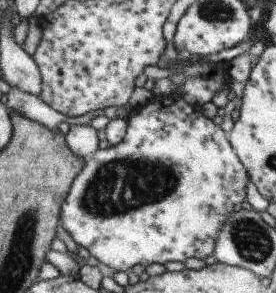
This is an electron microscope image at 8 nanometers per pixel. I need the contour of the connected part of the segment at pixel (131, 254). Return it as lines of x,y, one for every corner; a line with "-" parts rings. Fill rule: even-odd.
177,93
170,96
156,96
144,107
133,109
126,121
127,131
124,140
108,149
97,150
86,161
87,165
84,167
82,175
76,179
71,196
64,203
64,213
62,213
64,227
78,241
78,246
86,248
90,252
90,256
96,257
100,263
111,267
114,271
126,272
128,269
133,269
134,265
166,264
168,261
186,262
186,259
192,258
204,260
205,257
213,256
216,237
218,237
220,229
224,227
228,215
232,215
234,211
241,209
243,204
247,204
246,186
248,181
251,181
240,157
227,139
226,133
222,127
213,123
212,119
204,116
202,106
190,105

